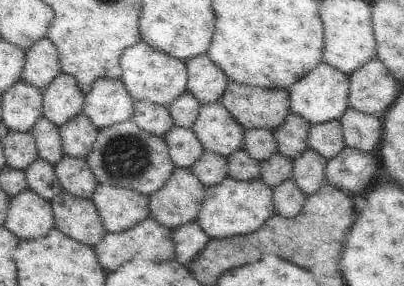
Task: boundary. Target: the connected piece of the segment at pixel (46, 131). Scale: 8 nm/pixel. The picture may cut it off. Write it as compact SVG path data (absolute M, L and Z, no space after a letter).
M41 115L30 133L36 141L38 157L54 166L61 161L64 149L59 127Z

